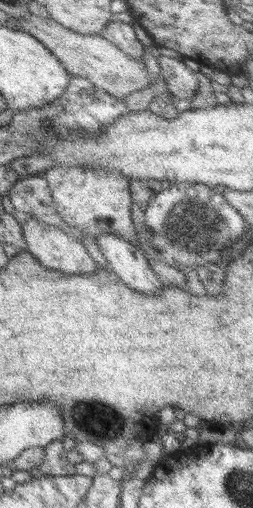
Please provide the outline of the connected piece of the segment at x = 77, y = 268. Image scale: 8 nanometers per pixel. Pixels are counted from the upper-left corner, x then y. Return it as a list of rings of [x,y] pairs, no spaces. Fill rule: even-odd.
[[[30,218],[21,224],[26,250],[45,268],[63,274],[95,274],[98,265],[86,247],[64,230]]]

